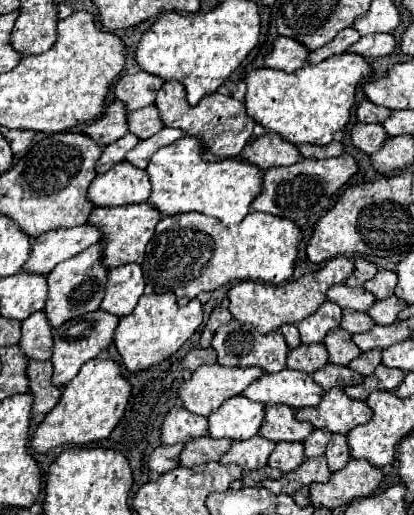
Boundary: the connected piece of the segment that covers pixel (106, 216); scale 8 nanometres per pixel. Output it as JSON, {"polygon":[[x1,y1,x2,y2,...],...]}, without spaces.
{"polygon":[[141,202,141,204,113,206,113,208,95,208,95,212,91,212,89,222,101,228,103,240,107,242,103,262,109,268,113,268,119,264,133,262,133,258,141,258,145,254,145,246,153,238,153,232,159,220,161,220,161,214,157,212,157,208,151,206,149,202]]}

